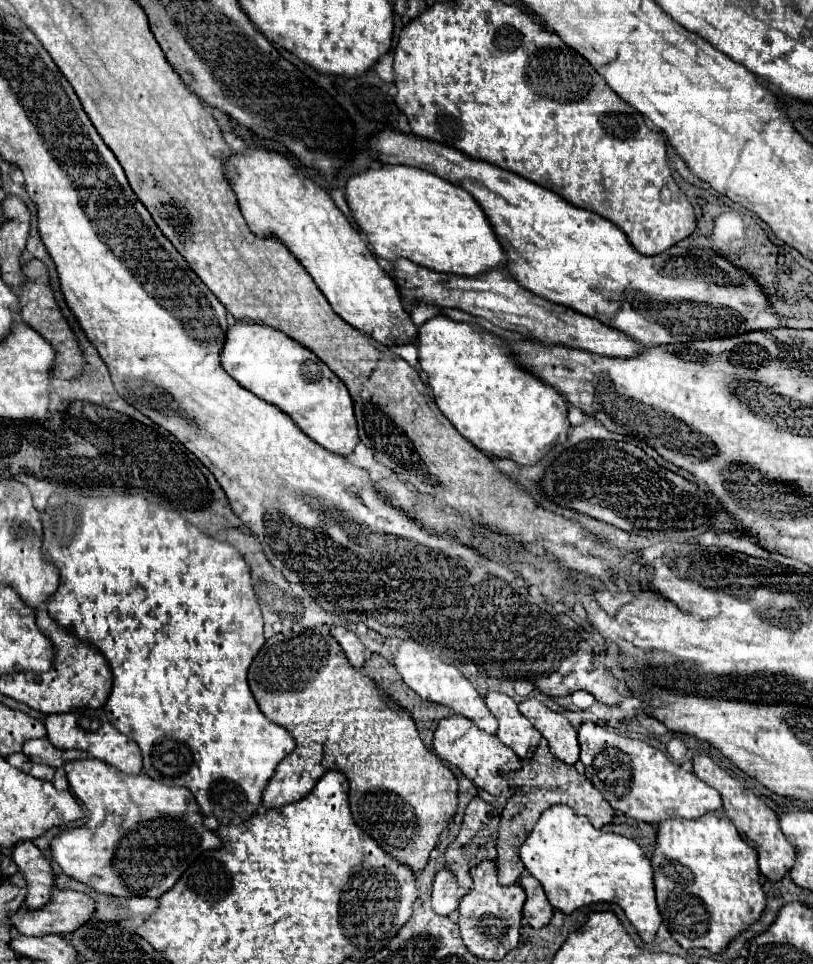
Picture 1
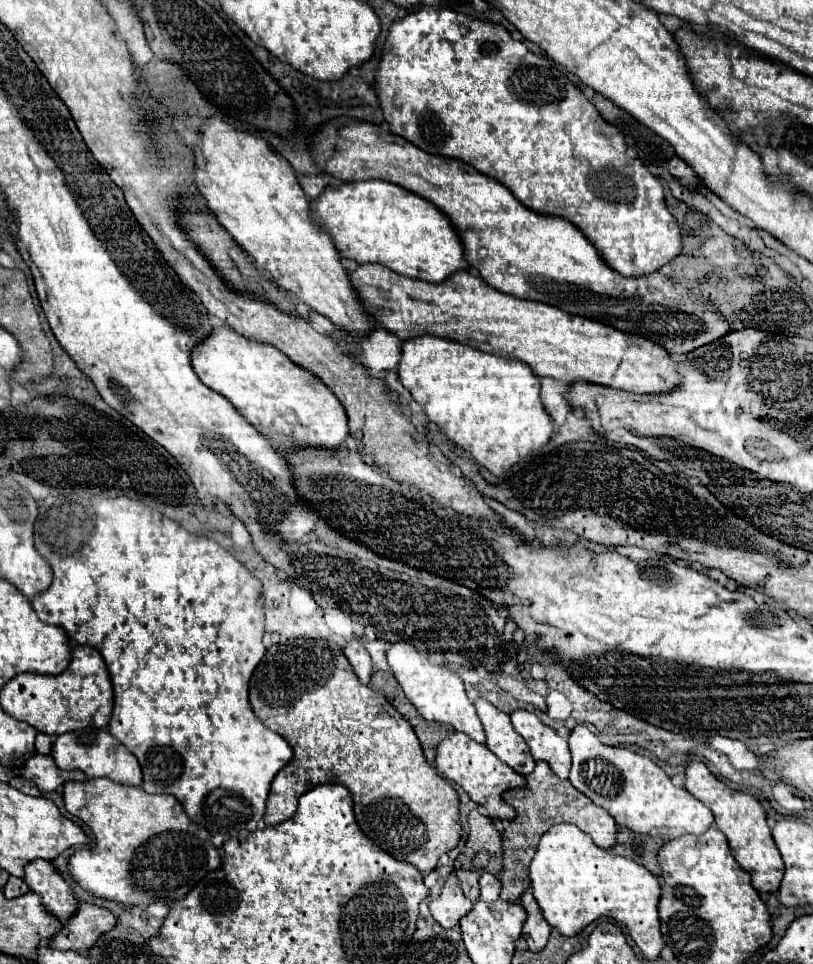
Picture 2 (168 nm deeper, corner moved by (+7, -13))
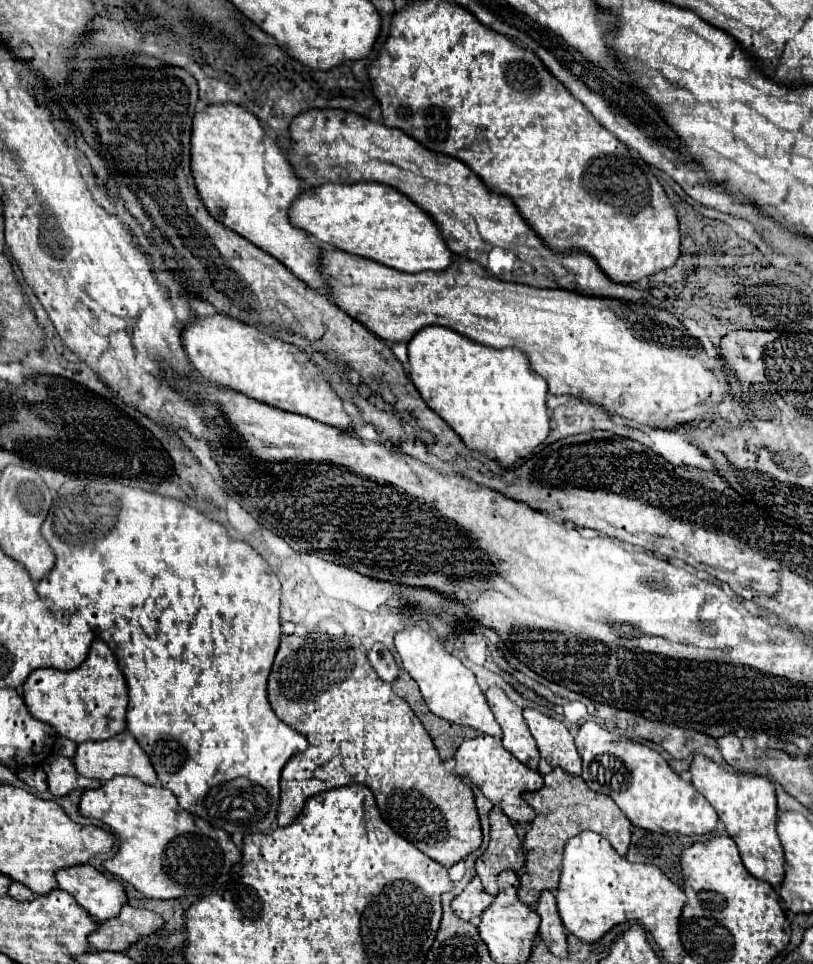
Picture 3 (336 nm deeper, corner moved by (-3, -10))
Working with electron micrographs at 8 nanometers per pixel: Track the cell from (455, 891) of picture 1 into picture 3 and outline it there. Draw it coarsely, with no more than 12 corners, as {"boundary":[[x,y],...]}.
{"boundary":[[480,878],[452,900],[460,920],[478,918],[494,898],[484,892]]}

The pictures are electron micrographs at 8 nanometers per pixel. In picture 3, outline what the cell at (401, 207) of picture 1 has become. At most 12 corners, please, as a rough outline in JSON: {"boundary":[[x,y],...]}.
{"boundary":[[380,182],[322,184],[290,220],[400,272],[454,260],[432,216]]}

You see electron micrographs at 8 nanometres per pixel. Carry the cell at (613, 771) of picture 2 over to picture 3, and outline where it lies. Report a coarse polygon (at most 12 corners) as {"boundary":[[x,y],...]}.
{"boundary":[[584,722],[582,778],[638,828],[710,834],[718,814],[652,748]]}

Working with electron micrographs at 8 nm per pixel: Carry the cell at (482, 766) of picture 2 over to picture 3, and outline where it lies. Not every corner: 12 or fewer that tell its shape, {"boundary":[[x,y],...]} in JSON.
{"boundary":[[480,734],[454,754],[470,780],[514,822],[532,822],[522,792],[542,776]]}

